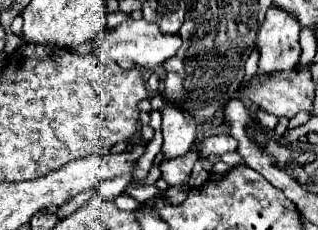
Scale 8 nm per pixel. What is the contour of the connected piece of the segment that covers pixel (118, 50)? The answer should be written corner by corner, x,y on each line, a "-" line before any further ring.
129,18
127,22
119,24
115,30
111,30
107,36
95,36
93,42
97,46
95,50
103,58
111,58
111,60
131,58
135,62
135,66
139,66
139,68
157,68
177,54
177,50
181,46
181,36
161,32
155,22
145,22
143,18
141,20
131,20

